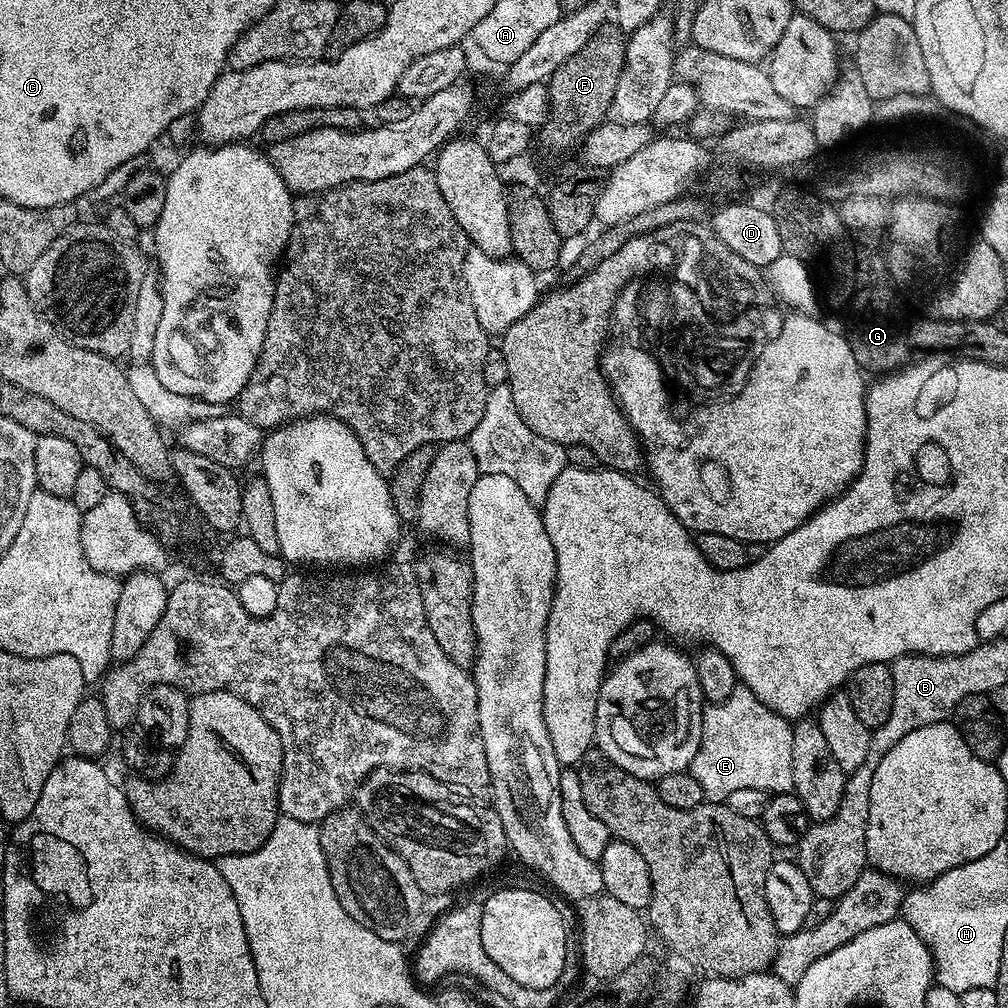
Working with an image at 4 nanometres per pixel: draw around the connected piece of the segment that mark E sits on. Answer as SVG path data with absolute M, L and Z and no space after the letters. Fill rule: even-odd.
M737 686L728 698L717 704L709 703L704 717L699 717L700 745L694 748L690 756L692 777L702 786L705 797L720 802L734 790L750 790L753 788L763 794L792 792L792 724L782 719L761 702L748 688Z

